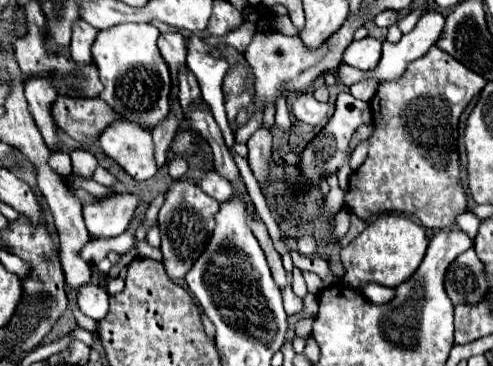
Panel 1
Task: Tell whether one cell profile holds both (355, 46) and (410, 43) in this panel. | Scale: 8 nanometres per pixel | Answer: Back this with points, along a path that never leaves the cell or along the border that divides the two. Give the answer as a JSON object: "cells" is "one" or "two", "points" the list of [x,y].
{"cells":"two","points":[[341,64],[346,64],[350,67],[361,69],[362,71],[371,71],[373,68],[376,68],[376,65],[380,62],[381,48],[383,42]]}

